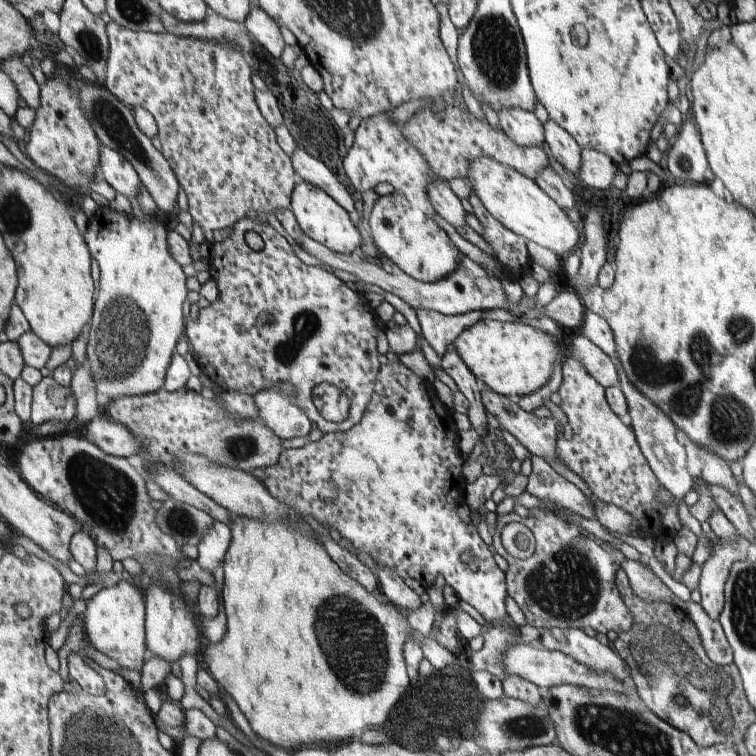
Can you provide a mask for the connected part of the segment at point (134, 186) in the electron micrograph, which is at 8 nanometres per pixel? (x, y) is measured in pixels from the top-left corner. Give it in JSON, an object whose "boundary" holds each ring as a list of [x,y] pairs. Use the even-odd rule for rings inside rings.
{"boundary":[[[101,144],[100,172],[106,182],[127,198],[134,198],[140,192],[140,177],[134,166],[116,150]]]}

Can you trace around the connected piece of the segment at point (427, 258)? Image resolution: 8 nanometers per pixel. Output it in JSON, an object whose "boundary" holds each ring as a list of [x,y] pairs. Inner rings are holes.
{"boundary":[[[396,190],[388,195],[378,196],[369,217],[369,226],[376,248],[379,253],[386,254],[400,270],[416,280],[425,283],[438,282],[452,274],[460,264],[460,250],[448,238],[448,234],[426,214],[422,214],[419,206],[412,208],[412,204],[404,198],[403,194],[396,194]]]}

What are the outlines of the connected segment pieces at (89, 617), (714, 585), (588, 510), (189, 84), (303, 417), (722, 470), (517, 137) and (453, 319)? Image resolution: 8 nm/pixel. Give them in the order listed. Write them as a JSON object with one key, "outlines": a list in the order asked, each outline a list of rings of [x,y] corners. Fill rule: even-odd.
{"outlines":[[[[120,576],[113,588],[104,588],[90,598],[81,619],[92,647],[115,660],[120,667],[142,670],[149,655],[145,641],[145,602],[140,589],[128,576]]],[[[738,530],[736,534],[736,544],[728,544],[724,540],[712,542],[710,556],[702,567],[697,589],[701,594],[700,606],[712,620],[719,620],[725,606],[725,582],[729,578],[730,567],[734,562],[747,558],[746,552],[751,545],[750,540]]],[[[531,455],[532,472],[526,490],[539,500],[552,502],[558,508],[596,519],[595,506],[574,483],[558,474],[543,458]]],[[[114,21],[106,25],[106,32],[109,55],[102,83],[118,96],[118,100],[131,107],[141,106],[156,119],[162,152],[180,180],[188,199],[188,212],[193,222],[202,228],[206,247],[216,241],[214,230],[232,227],[252,210],[265,216],[278,208],[292,207],[292,188],[296,184],[293,162],[278,146],[272,126],[262,116],[257,98],[254,98],[252,67],[242,52],[230,46],[224,48],[216,42],[179,37],[168,31],[134,32]]],[[[266,388],[254,395],[254,402],[256,402],[256,408],[260,410],[259,421],[264,422],[273,429],[282,438],[282,441],[290,441],[292,438],[309,434],[312,424],[310,424],[308,414],[291,401],[291,396],[288,393],[284,394],[278,389]]],[[[697,447],[698,456],[705,460],[703,462],[705,466],[703,466],[700,478],[707,484],[718,484],[718,486],[722,486],[722,488],[728,490],[730,494],[739,496],[738,481],[730,469],[729,463],[720,458],[718,454],[710,452],[708,448]]],[[[502,108],[497,113],[501,131],[520,146],[544,144],[544,127],[532,111],[522,108]]],[[[422,308],[416,309],[416,314],[421,326],[423,338],[438,352],[438,356],[444,356],[448,346],[470,326],[482,319],[480,311],[472,311],[458,315],[443,315],[434,310]]]]}

